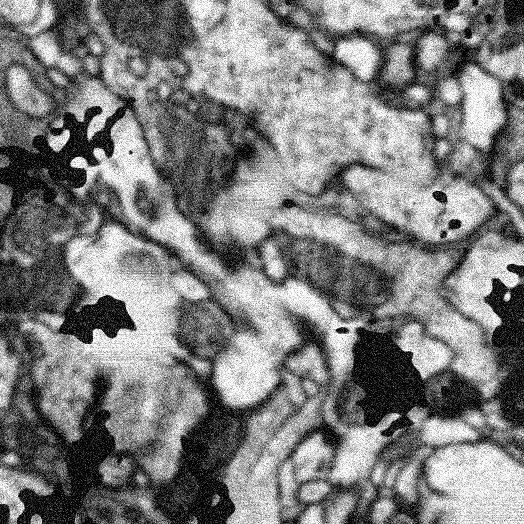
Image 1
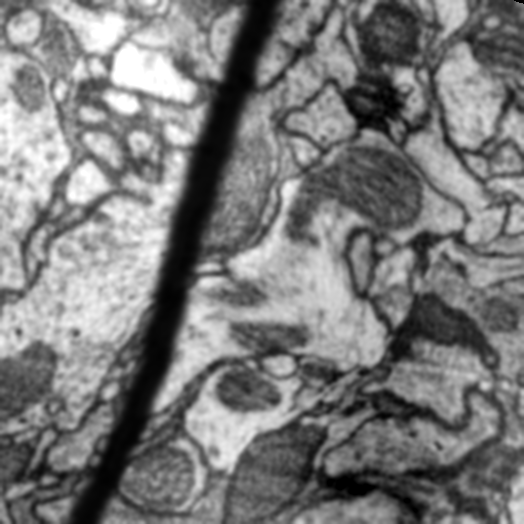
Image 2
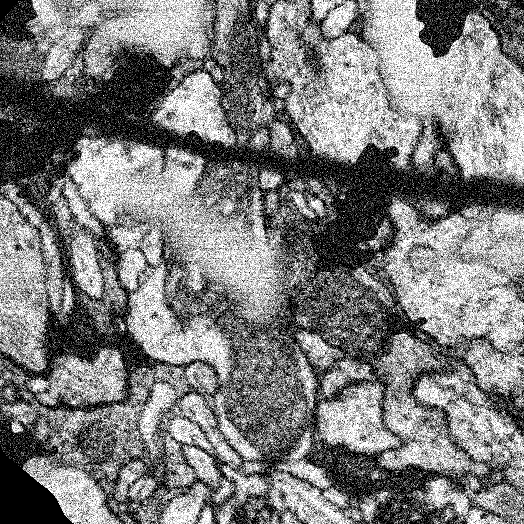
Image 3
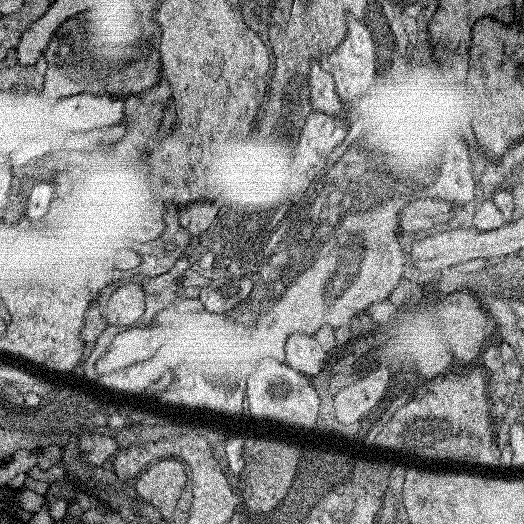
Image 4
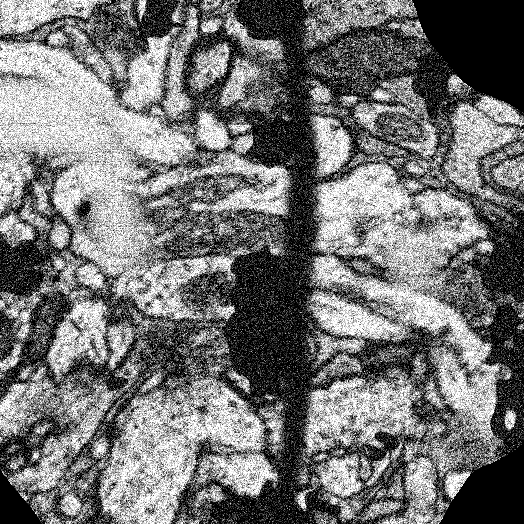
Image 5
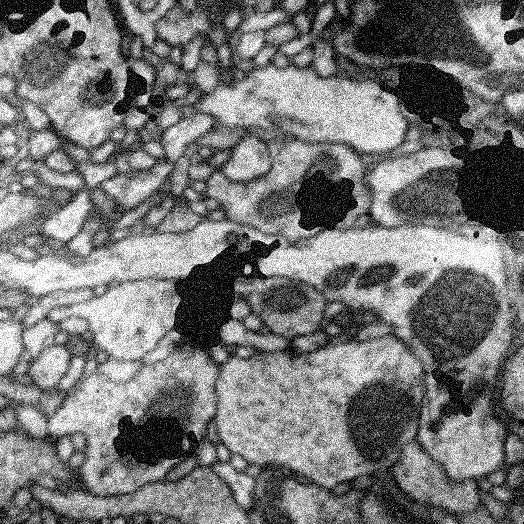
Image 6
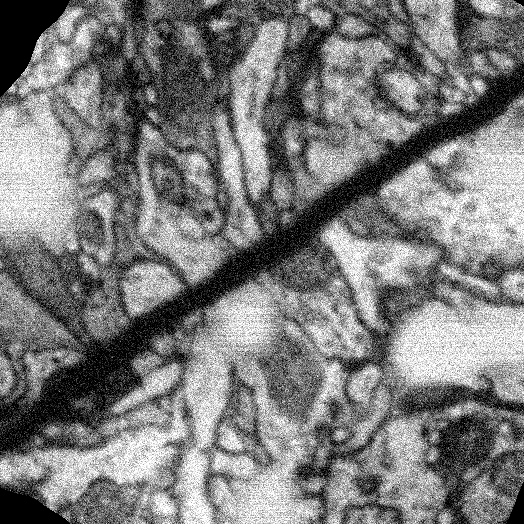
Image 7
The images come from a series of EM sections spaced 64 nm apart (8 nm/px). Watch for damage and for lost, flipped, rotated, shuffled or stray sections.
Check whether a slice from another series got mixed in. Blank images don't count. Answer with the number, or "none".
6

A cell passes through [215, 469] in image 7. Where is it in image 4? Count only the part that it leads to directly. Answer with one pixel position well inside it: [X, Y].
[503, 199]

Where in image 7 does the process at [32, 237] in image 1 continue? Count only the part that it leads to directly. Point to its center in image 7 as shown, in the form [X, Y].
[94, 228]

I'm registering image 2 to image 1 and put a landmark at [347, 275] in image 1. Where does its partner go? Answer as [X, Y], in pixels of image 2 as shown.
[230, 211]

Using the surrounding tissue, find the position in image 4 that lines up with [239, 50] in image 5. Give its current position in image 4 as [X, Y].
[452, 363]

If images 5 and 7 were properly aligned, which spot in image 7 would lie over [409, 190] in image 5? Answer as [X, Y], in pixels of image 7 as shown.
[146, 205]

